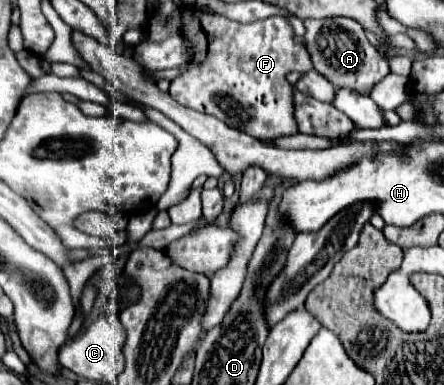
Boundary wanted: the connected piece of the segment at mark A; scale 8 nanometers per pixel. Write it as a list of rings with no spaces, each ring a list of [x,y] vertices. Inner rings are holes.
[[[322,18],[322,20],[304,20],[306,34],[304,44],[312,56],[314,70],[328,78],[336,88],[352,88],[360,94],[370,94],[370,90],[390,74],[388,60],[368,42],[364,28],[352,18]]]

